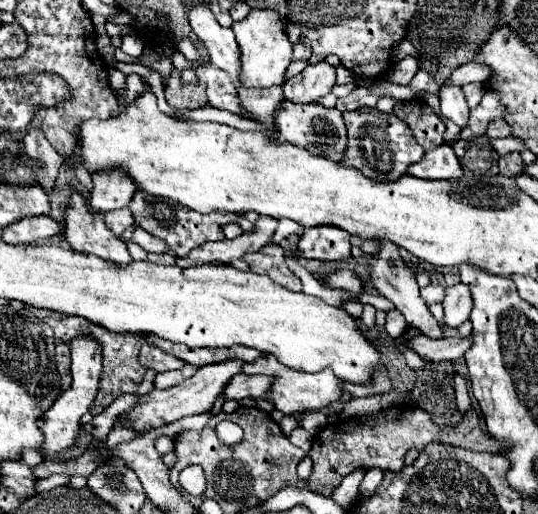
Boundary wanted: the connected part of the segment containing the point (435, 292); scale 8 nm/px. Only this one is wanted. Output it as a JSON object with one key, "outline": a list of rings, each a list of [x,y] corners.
{"outline":[[[427,285],[421,289],[421,297],[423,297],[423,301],[427,301],[427,305],[441,303],[443,295],[445,295],[445,289],[441,285]]]}

